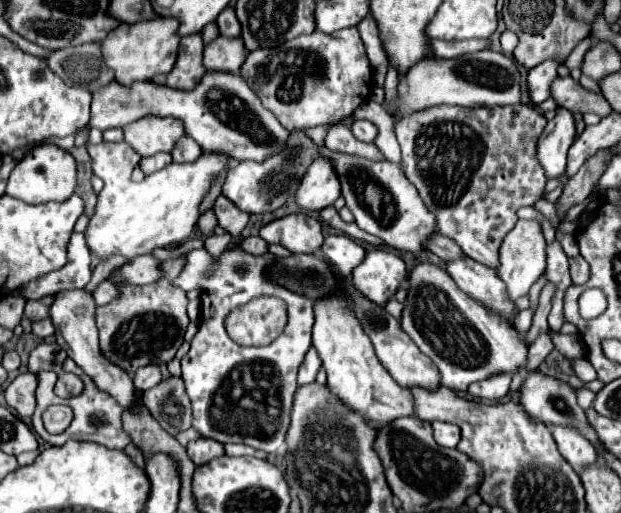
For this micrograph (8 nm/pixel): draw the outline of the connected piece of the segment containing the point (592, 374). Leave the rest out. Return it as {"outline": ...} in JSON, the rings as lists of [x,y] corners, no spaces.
{"outline":[[[580,359],[580,361],[572,361],[572,367],[576,371],[576,375],[582,379],[582,381],[594,381],[596,379],[596,371],[594,367],[586,361],[586,359]]]}

